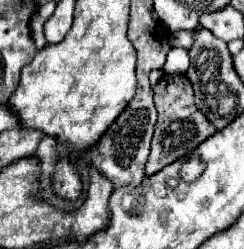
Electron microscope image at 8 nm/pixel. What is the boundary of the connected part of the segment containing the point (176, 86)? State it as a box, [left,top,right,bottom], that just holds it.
[146,74,216,176]

